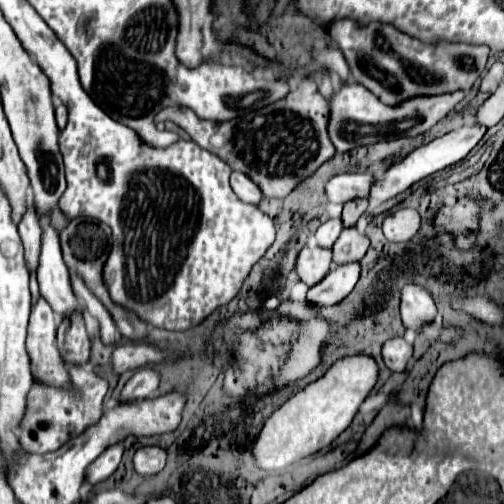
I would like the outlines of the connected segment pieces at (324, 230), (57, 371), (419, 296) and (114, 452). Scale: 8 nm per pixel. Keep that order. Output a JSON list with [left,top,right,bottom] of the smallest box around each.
[[316,218,342,248],[26,296,70,386],[400,284,438,330],[86,442,124,484]]

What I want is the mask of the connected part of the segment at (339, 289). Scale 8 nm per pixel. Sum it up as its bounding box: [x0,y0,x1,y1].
[308,262,360,306]

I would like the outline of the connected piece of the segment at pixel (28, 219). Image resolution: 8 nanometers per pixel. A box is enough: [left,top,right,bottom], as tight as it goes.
[18,202,42,270]

